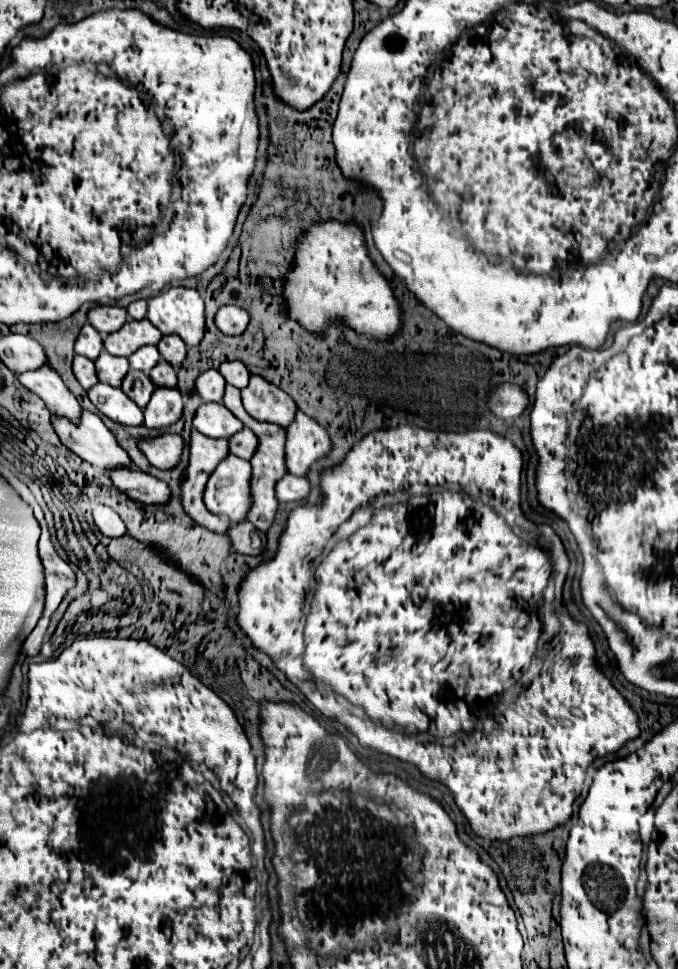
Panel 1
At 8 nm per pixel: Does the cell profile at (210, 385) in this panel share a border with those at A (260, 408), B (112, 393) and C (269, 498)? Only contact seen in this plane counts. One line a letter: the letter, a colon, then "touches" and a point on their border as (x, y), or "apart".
A: apart
B: apart
C: touches (224, 393)

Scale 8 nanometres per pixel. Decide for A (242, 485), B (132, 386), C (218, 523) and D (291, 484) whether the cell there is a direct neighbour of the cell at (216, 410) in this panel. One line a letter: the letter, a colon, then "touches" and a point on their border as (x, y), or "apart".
A: apart
B: apart
C: touches (208, 436)
D: apart

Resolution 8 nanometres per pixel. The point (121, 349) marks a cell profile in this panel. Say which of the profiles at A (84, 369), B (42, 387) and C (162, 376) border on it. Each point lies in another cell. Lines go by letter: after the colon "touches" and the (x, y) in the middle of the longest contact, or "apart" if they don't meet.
A: apart
B: apart
C: apart

